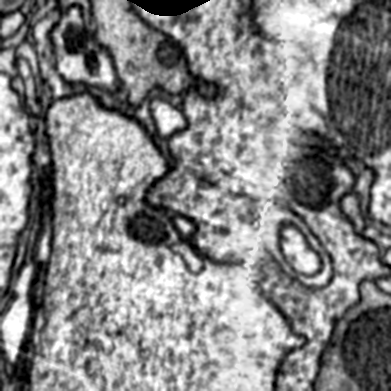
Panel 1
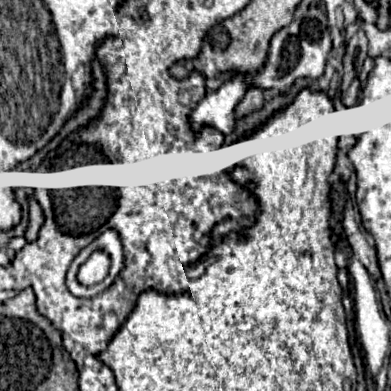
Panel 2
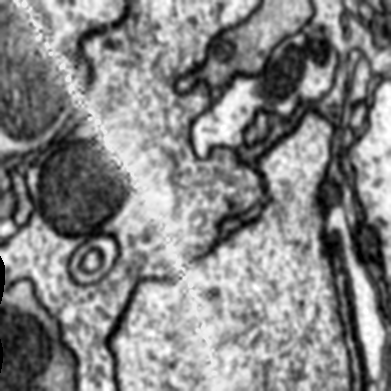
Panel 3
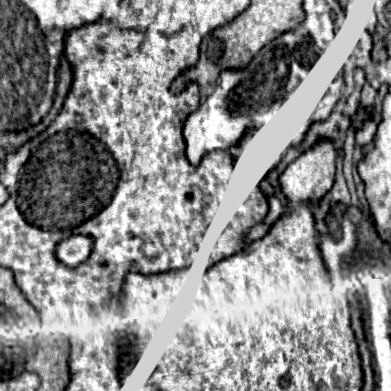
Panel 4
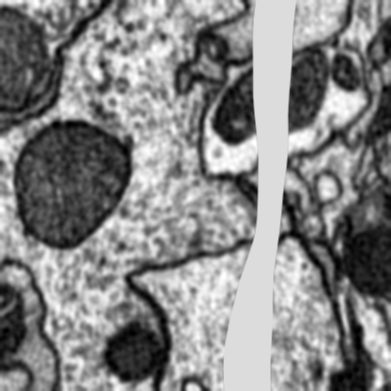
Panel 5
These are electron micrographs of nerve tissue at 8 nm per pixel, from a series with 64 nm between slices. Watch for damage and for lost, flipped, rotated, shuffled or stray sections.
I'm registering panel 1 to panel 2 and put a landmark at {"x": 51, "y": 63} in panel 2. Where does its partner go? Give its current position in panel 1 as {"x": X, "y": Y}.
{"x": 339, "y": 74}

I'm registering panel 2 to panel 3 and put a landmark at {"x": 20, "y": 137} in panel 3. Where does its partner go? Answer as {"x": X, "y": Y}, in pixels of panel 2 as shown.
{"x": 19, "y": 134}

